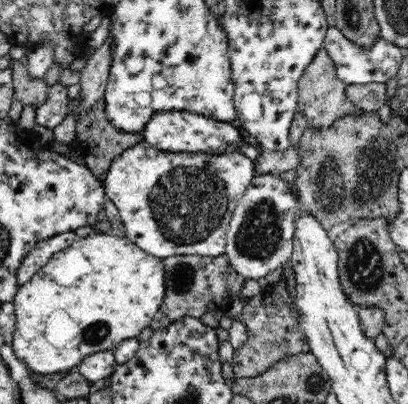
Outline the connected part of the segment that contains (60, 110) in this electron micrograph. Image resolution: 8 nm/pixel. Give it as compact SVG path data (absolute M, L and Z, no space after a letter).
M55 83L49 88L48 98L43 105L36 107L36 123L47 129L55 129L69 111L67 87Z

